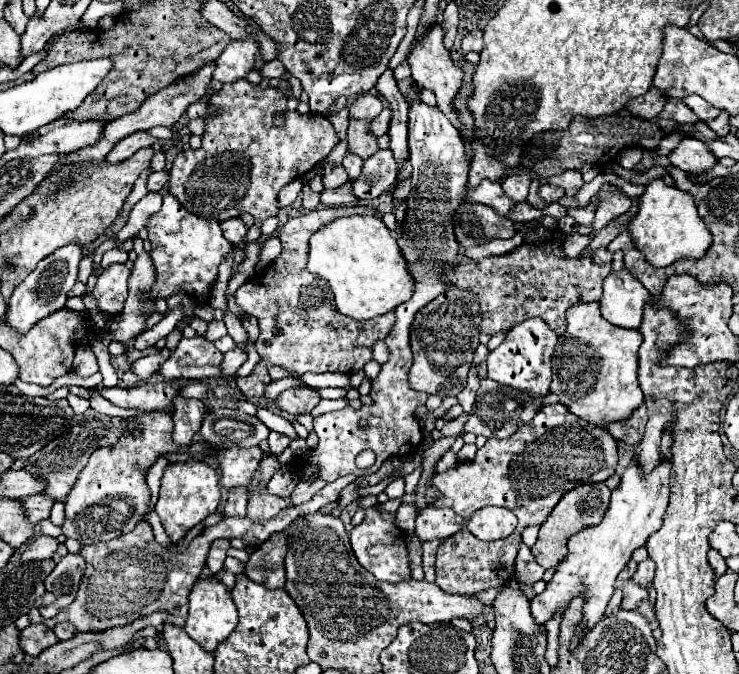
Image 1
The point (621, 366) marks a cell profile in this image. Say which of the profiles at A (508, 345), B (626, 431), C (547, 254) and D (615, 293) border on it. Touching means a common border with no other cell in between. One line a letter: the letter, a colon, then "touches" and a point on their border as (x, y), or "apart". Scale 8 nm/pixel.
A: touches (552, 365)
B: touches (624, 419)
C: touches (569, 307)
D: touches (613, 323)

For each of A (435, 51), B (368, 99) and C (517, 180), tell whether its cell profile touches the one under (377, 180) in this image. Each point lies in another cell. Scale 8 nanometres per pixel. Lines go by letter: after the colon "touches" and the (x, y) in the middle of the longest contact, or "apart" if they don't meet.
A: apart
B: touches (371, 155)
C: apart

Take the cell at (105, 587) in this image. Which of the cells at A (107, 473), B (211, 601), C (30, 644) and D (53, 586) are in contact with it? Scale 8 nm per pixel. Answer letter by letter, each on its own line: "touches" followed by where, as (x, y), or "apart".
A: touches (114, 537)
B: touches (188, 597)
C: touches (42, 623)
D: touches (83, 572)

